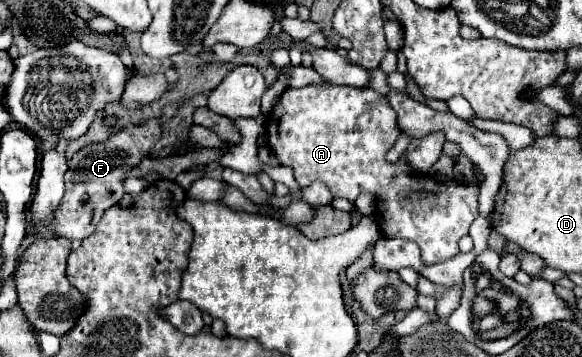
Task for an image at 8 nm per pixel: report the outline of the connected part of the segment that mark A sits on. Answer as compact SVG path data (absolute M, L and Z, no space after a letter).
M308 85L308 87L300 87L300 89L288 87L288 89L284 91L284 95L280 97L278 105L274 107L274 111L270 113L268 121L266 121L266 135L268 135L268 145L270 145L270 149L274 149L276 157L280 159L280 163L294 169L294 177L296 177L296 181L298 181L300 187L306 187L306 185L310 185L312 181L322 181L322 183L330 189L332 195L336 195L336 197L346 197L350 203L354 203L360 193L370 193L370 195L374 195L374 197L376 197L376 217L374 217L374 221L378 223L382 235L388 237L388 239L392 237L392 239L406 239L406 241L416 243L416 245L420 247L422 261L424 261L426 267L436 265L436 263L442 263L442 261L454 257L454 255L458 253L458 241L460 241L460 237L468 235L468 229L470 229L472 221L480 215L480 211L478 211L480 181L478 181L478 179L472 179L470 183L460 183L460 181L456 181L456 179L442 183L442 181L436 181L436 179L430 177L430 175L424 175L424 177L422 177L422 175L416 175L414 169L412 169L412 165L408 165L408 161L404 159L404 155L402 155L396 163L386 161L388 149L392 149L392 145L396 143L396 139L398 139L398 135L400 135L400 127L398 127L396 111L388 105L388 99L386 99L384 95L380 95L380 93L364 93L364 91L358 89L358 87L334 87L334 85Z

